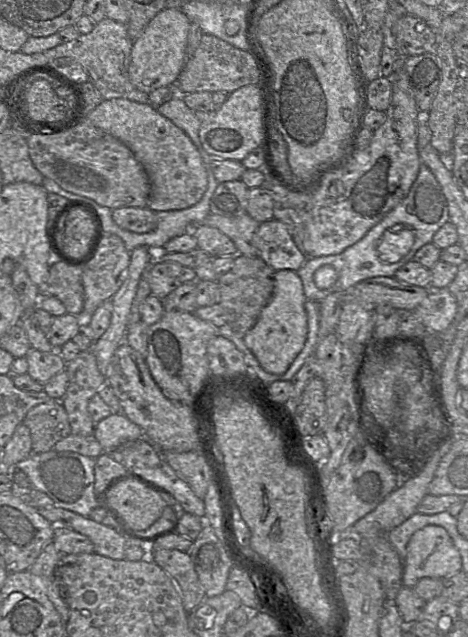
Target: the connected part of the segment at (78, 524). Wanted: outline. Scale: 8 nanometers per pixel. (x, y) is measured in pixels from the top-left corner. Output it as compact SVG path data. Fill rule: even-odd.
M56 506L36 507L36 510L54 527L65 527L87 536L94 545L95 553L115 560L125 560L127 537L120 529Z

